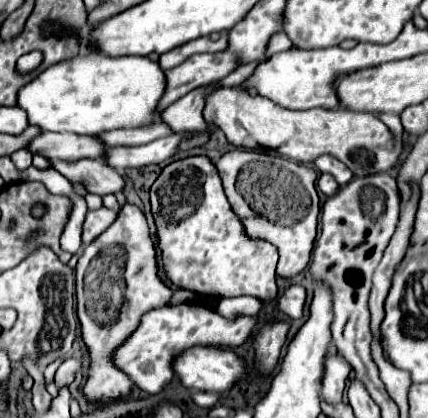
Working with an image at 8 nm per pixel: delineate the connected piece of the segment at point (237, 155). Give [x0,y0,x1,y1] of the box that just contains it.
[216,150,320,280]

